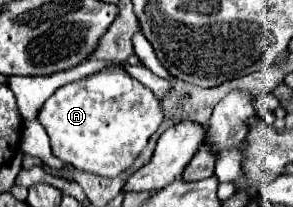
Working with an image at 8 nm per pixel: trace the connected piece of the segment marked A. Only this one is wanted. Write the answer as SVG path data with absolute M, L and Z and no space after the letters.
M107 68L61 86L37 114L51 138L53 154L77 170L97 176L117 176L127 170L163 118L161 100L123 68Z

